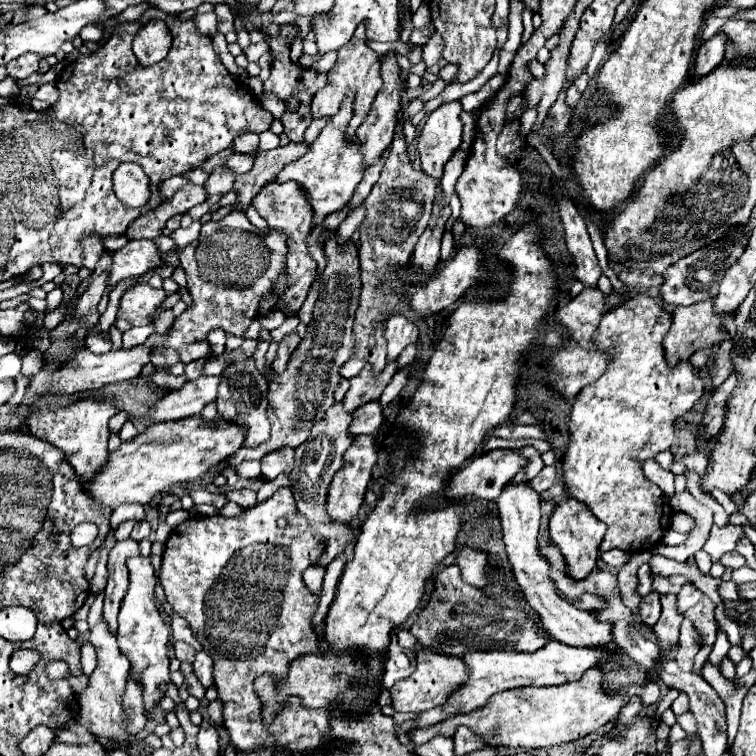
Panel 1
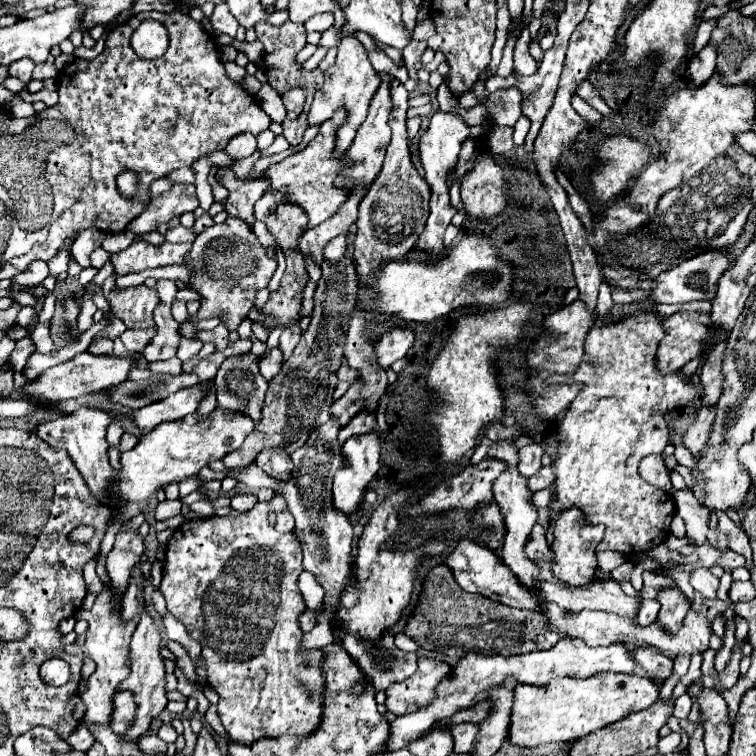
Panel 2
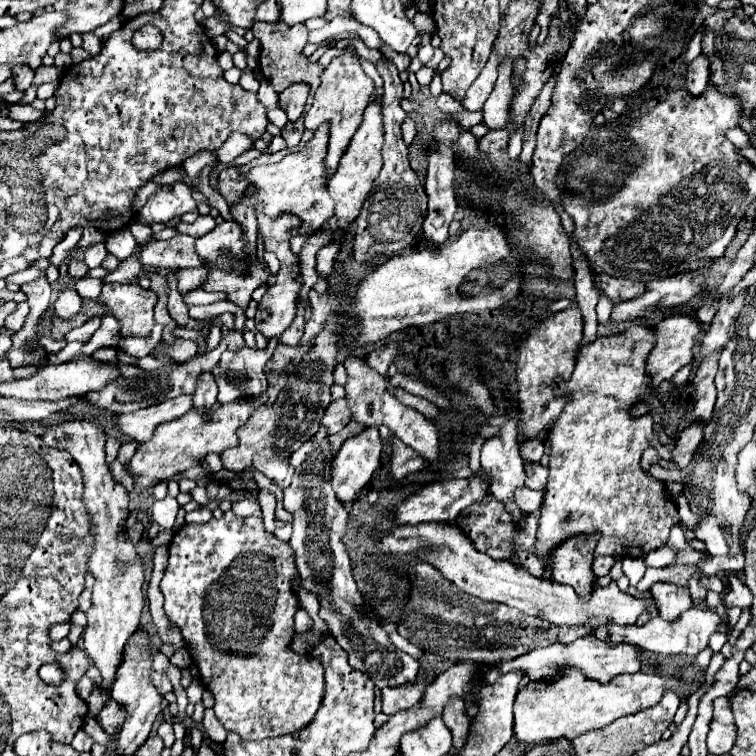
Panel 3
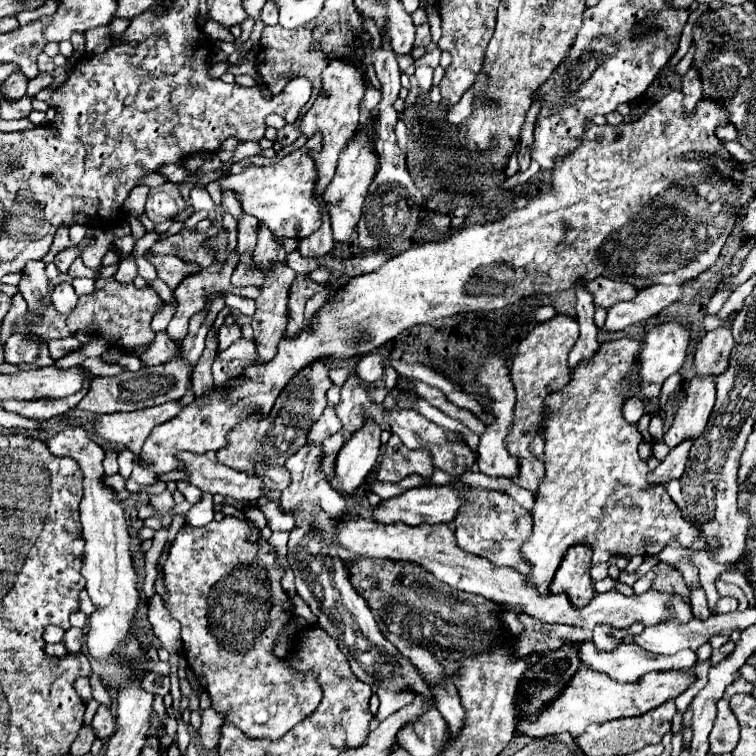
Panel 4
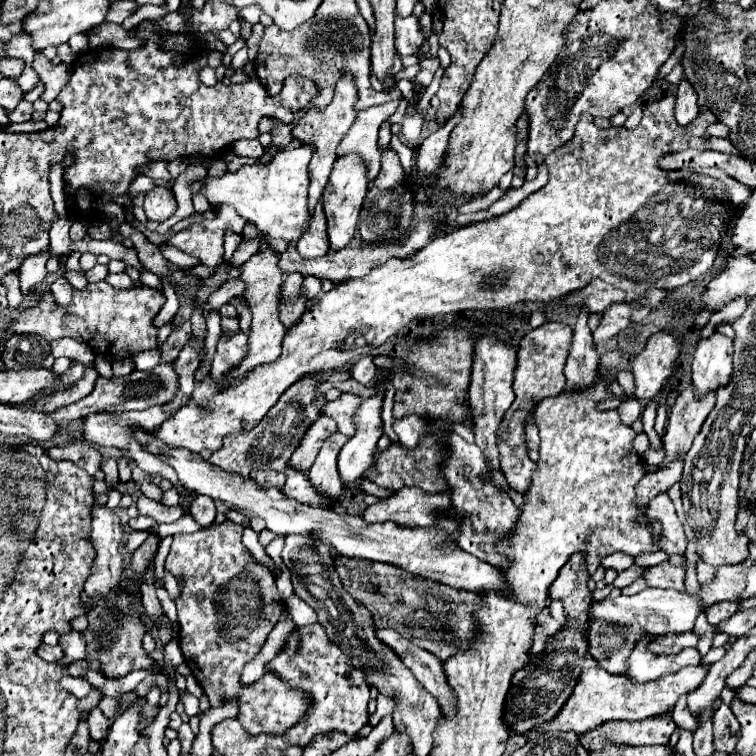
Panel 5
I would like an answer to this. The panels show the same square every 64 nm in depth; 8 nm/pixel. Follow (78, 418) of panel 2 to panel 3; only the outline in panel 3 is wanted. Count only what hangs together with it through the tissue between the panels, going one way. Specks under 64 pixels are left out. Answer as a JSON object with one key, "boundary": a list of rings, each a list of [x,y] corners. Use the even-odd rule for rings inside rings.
{"boundary":[[[70,420],[58,426],[48,426],[42,440],[52,448],[70,452],[76,464],[80,466],[84,476],[84,504],[92,514],[94,524],[94,550],[88,560],[88,570],[96,576],[96,584],[92,590],[92,608],[86,612],[88,624],[84,632],[84,650],[102,674],[102,684],[94,686],[92,694],[86,698],[88,716],[96,718],[100,714],[100,708],[104,708],[104,704],[110,700],[110,688],[116,680],[116,670],[122,662],[124,646],[140,624],[140,614],[145,606],[142,593],[142,584],[145,581],[144,568],[134,546],[128,542],[120,542],[116,538],[120,524],[124,524],[130,510],[126,488],[116,482],[106,464],[104,428],[94,420]]]}

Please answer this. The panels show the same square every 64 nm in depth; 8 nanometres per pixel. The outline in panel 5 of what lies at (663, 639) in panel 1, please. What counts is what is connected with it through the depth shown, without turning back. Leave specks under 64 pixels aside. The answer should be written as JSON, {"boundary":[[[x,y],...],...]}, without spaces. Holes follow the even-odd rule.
{"boundary":[[[662,562],[654,568],[648,568],[644,578],[648,586],[654,588],[684,588],[684,568],[672,566],[670,562]]]}

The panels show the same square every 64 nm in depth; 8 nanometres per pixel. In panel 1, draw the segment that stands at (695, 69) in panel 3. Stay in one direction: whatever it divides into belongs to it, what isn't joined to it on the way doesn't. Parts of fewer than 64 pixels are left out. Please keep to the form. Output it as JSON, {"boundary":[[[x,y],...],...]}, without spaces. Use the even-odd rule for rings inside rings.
{"boundary":[[[716,34],[714,38],[706,40],[700,46],[698,56],[696,56],[696,76],[706,76],[724,60],[728,42],[730,42],[730,38],[726,34]]]}

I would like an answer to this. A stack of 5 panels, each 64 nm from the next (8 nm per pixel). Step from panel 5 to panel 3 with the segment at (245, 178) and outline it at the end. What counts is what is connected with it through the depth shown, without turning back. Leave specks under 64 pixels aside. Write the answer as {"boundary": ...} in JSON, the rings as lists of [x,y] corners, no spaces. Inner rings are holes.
{"boundary":[[[320,124],[314,138],[302,150],[288,154],[278,164],[254,166],[248,174],[244,174],[254,186],[260,188],[258,196],[252,198],[254,208],[262,206],[264,214],[268,216],[292,212],[302,220],[302,228],[294,230],[294,234],[316,232],[330,216],[334,216],[334,200],[328,196],[330,174],[324,164],[326,150],[328,150],[328,124]]]}

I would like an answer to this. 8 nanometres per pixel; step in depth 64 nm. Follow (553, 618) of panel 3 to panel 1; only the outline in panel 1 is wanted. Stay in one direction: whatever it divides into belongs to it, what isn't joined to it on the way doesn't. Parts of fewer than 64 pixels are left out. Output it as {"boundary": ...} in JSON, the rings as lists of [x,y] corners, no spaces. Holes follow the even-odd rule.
{"boundary":[[[462,548],[458,558],[456,558],[456,564],[460,566],[462,570],[462,578],[476,586],[476,588],[486,588],[488,586],[488,578],[486,578],[486,564],[488,564],[488,554],[482,552],[482,550],[476,550],[476,548]],[[584,594],[580,600],[572,600],[578,608],[582,610],[592,610],[592,608],[604,608],[604,602],[592,594]]]}

